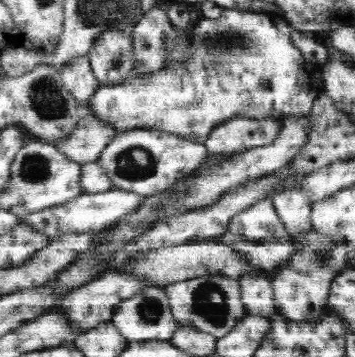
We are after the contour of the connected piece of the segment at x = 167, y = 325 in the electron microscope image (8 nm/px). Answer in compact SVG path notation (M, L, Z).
M148 286L124 300L115 311L109 322L120 331L120 334L132 341L169 341L179 328L179 324L171 314L169 299L162 287Z

